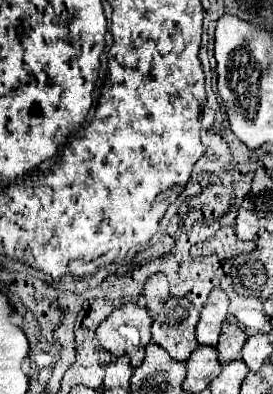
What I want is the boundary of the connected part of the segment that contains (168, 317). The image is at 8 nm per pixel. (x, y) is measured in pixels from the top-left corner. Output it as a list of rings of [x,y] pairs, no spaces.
[[[170,297],[152,325],[152,341],[162,345],[172,359],[186,361],[198,347],[198,319],[200,311],[186,297]]]

